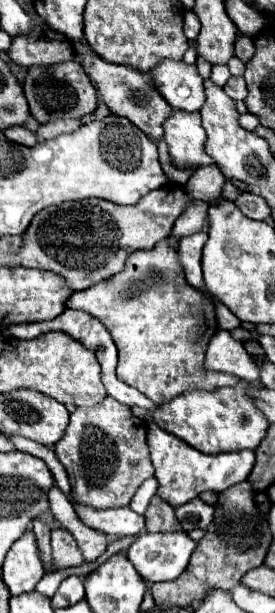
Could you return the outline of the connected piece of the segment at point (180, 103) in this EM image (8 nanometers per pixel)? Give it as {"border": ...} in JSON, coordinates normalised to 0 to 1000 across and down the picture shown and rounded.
{"border":[[[596,98],[582,108],[545,114],[545,121],[560,124],[567,144],[625,176],[720,183],[749,166],[735,127],[713,117],[713,108],[640,98]]]}

